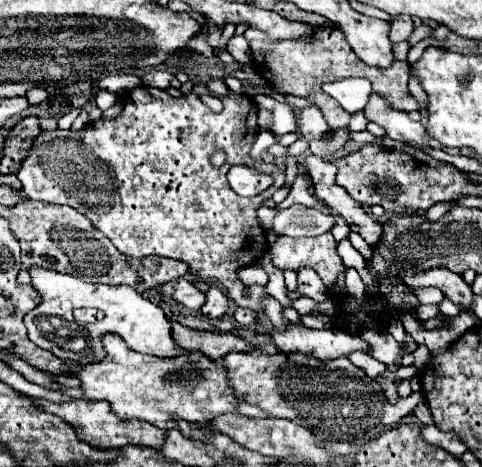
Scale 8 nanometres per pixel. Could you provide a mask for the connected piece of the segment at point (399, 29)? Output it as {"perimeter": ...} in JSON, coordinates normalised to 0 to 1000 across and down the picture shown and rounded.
{"perimeter":[[[820,34],[820,39],[811,43],[807,86],[811,86],[811,90],[844,86],[853,69],[857,69],[857,43],[853,43],[849,34]]]}

